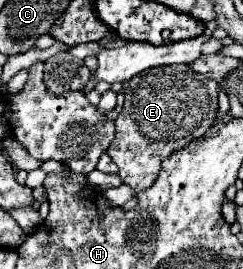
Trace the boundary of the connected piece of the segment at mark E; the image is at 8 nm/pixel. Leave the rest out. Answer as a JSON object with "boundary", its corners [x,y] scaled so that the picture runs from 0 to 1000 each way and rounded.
{"boundary":[[[770,238],[613,253],[613,268],[580,268],[580,283],[506,305],[514,379],[473,446],[481,498],[440,572],[490,617],[490,654],[523,691],[556,714],[613,699],[646,662],[663,602],[695,572],[827,513],[844,498],[844,461],[885,461],[893,327],[893,305],[811,283]]]}

